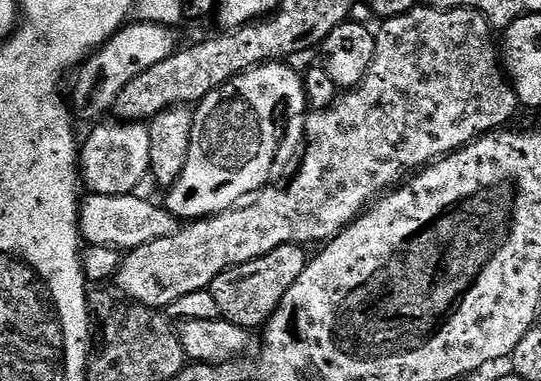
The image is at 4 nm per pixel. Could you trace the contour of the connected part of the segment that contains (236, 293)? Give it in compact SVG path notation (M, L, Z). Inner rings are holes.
M292 242L283 244L267 256L259 256L255 260L247 260L247 264L228 266L215 280L211 280L209 291L215 296L215 305L219 308L222 318L226 318L231 324L239 324L239 328L250 332L255 328L264 327L269 317L276 312L283 296L287 296L287 288L303 276L303 268L308 264L310 255L305 254L304 245Z

